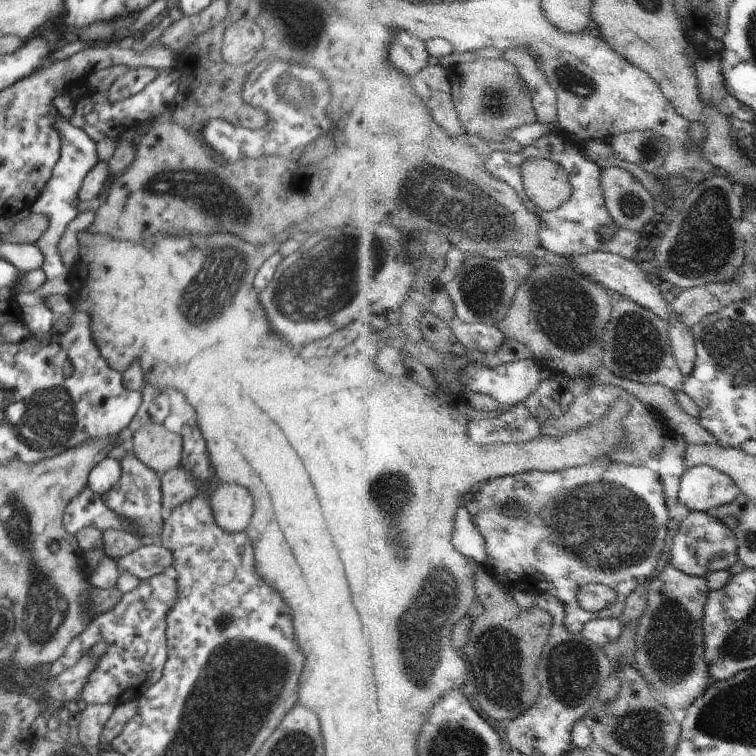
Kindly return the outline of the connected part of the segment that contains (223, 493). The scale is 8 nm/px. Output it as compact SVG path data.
M216 480L211 484L211 491L207 494L215 523L222 530L237 533L248 526L254 502L252 496L242 486Z

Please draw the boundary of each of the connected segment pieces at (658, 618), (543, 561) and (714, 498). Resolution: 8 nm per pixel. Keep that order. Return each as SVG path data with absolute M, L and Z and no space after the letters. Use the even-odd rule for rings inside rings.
M676 565L666 567L652 580L651 603L641 618L637 634L639 666L636 668L650 682L659 699L672 710L690 710L713 682L704 624L712 591L706 577L689 575Z
M606 459L602 463L572 467L560 472L528 471L519 475L500 477L488 483L468 507L474 524L487 540L489 573L505 591L520 591L556 595L567 606L566 627L582 633L591 620L617 619L625 613L631 594L650 582L658 572L658 562L670 534L670 508L666 504L666 486L657 471L642 465L627 465ZM517 501L527 509L527 516L513 517L505 513L509 503ZM590 583L604 583L619 592L617 603L605 611L589 612L582 609L580 589Z
M702 465L685 471L678 497L691 512L706 513L733 503L742 493L743 488L728 473Z

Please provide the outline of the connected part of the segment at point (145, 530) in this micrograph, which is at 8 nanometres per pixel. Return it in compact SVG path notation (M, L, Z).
M132 452L124 455L119 460L121 475L118 482L111 486L106 493L101 495L104 504L110 510L113 510L118 516L124 517L135 528L136 536L146 536L146 540L153 542L157 535L160 535L163 529L164 510L163 510L163 494L161 493L161 476L155 470L152 470L148 465L145 465L141 460L138 460Z

